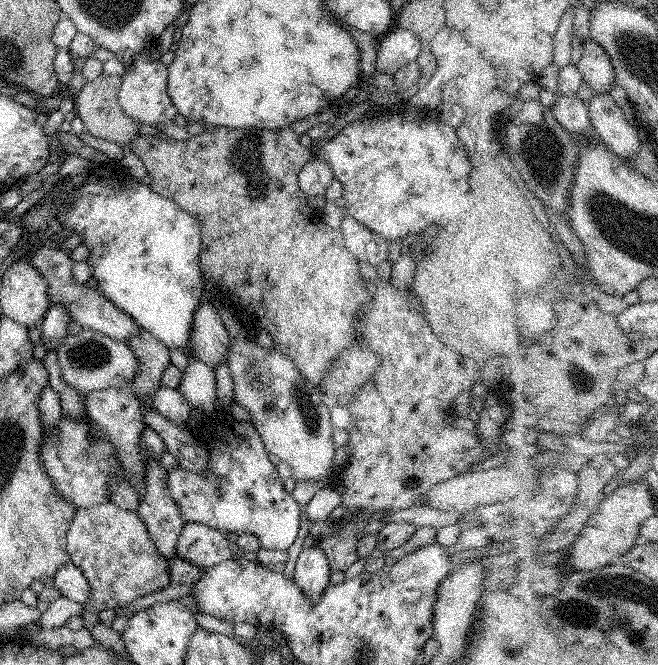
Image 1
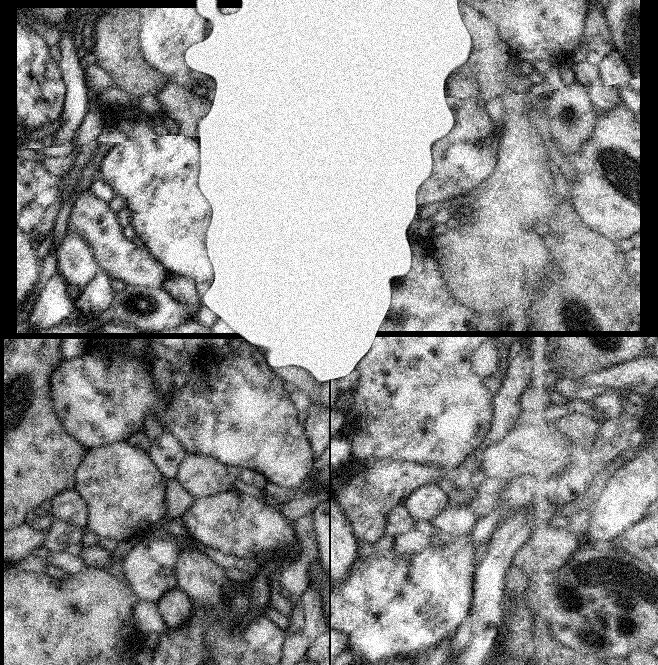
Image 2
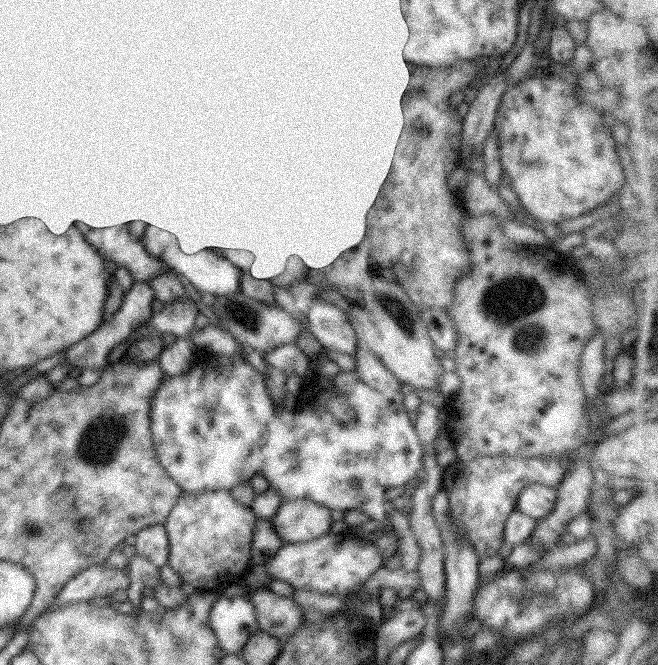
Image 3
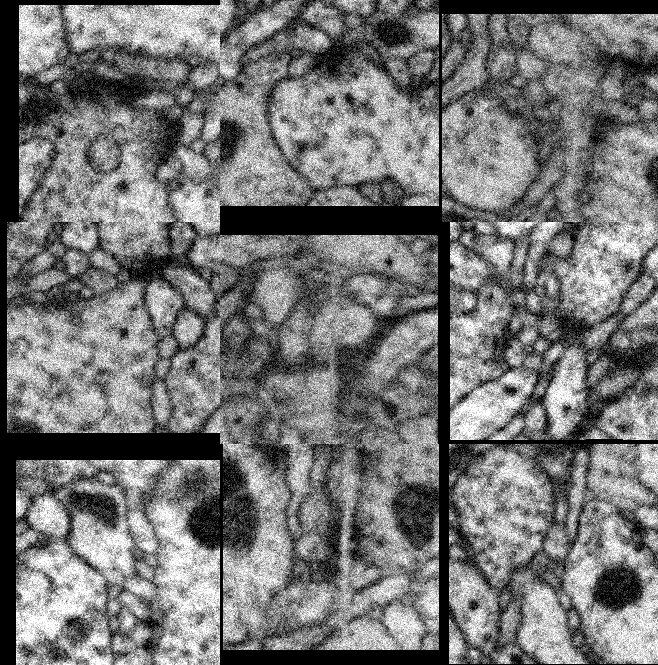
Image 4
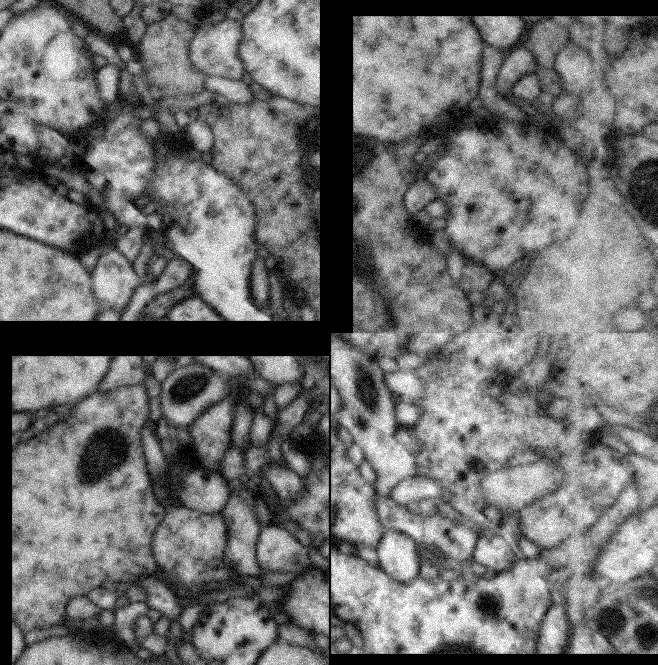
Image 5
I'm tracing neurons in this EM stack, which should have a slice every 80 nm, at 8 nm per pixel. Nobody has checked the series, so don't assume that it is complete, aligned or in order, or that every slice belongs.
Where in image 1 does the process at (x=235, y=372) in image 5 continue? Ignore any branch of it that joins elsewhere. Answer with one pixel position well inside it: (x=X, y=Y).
(x=87, y=306)

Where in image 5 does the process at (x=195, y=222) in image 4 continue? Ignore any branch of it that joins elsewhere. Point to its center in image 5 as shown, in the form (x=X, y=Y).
(x=277, y=552)

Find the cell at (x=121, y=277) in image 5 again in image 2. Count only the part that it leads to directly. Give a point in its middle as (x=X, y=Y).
(x=76, y=264)

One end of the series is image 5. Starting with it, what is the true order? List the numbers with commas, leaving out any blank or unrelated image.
5, 1, 2, 3, 4

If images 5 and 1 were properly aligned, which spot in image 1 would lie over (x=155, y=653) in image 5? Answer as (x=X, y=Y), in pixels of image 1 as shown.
(x=89, y=650)

